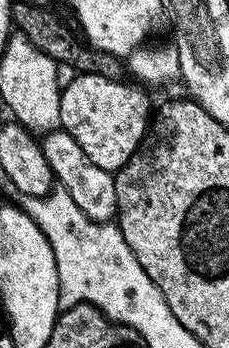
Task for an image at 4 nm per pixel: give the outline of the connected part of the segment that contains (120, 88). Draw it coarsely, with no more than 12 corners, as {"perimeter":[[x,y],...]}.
{"perimeter":[[78,73],[60,129],[118,171],[139,149],[151,106],[140,85]]}

